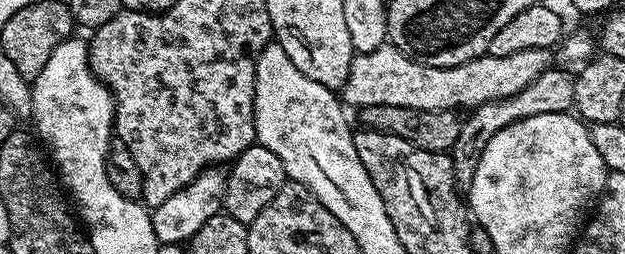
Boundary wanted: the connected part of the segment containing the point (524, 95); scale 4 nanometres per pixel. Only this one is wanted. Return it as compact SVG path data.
M551 65L544 73L540 73L540 77L536 77L524 89L520 89L520 93L514 93L512 97L504 97L473 108L467 114L470 116L465 116L460 129L460 137L456 137L456 145L448 152L454 166L454 179L458 182L459 188L469 188L472 177L476 173L476 165L480 165L480 157L484 153L486 143L492 141L492 137L496 137L496 133L500 133L500 129L540 113L573 112L576 101L574 80L575 76L571 72L561 66Z

